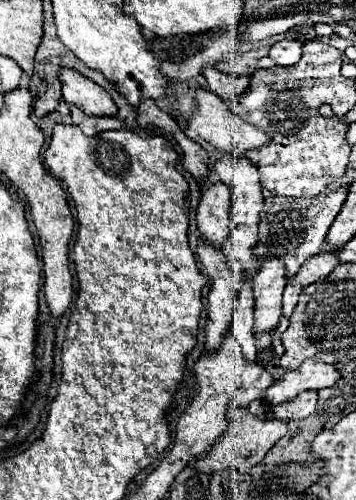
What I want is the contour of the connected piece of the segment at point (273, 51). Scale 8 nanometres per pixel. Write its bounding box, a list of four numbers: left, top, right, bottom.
[269,39,301,65]

